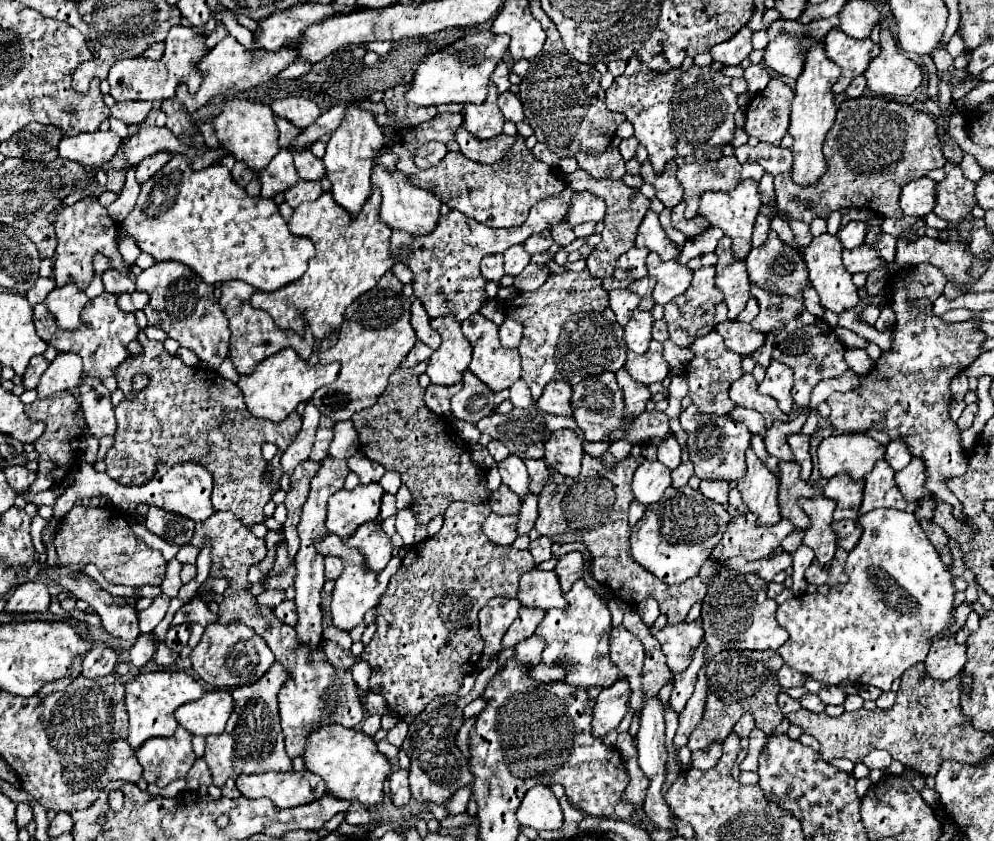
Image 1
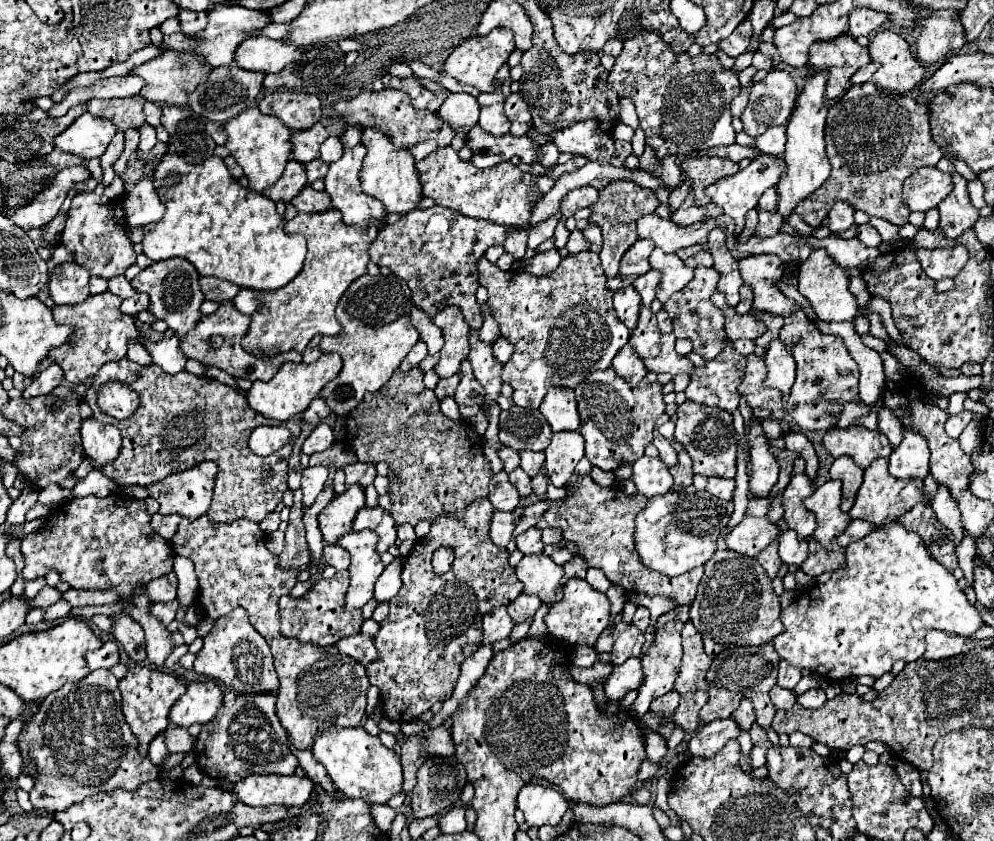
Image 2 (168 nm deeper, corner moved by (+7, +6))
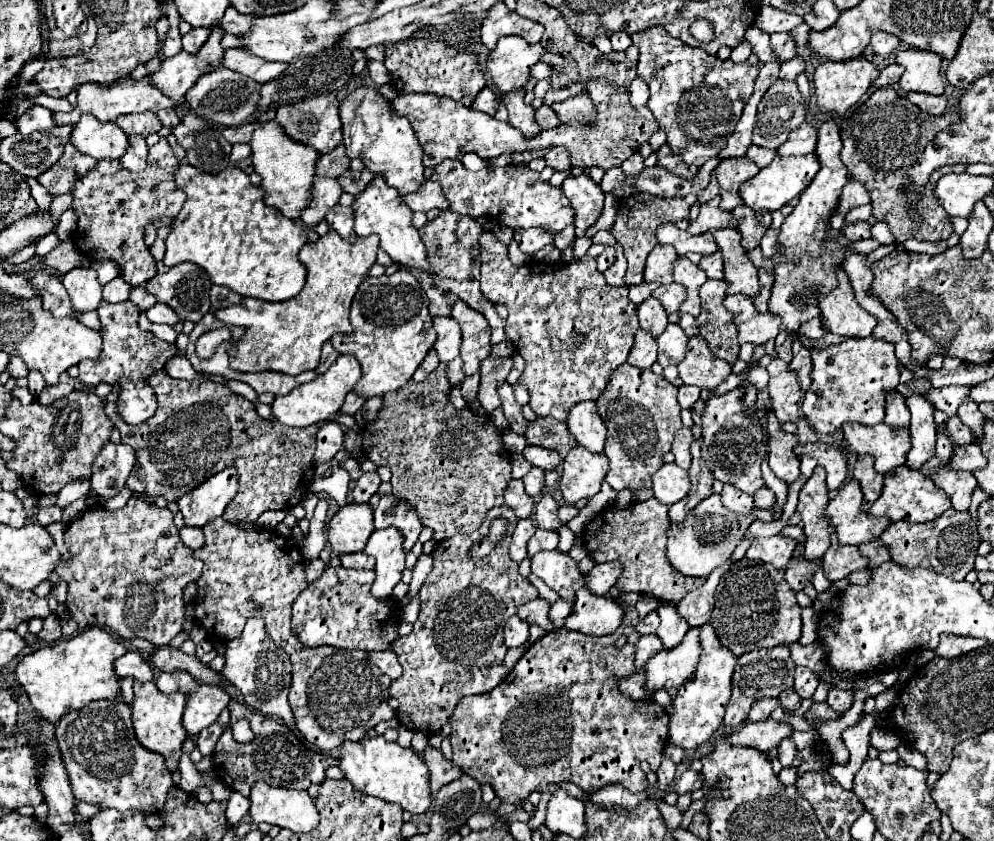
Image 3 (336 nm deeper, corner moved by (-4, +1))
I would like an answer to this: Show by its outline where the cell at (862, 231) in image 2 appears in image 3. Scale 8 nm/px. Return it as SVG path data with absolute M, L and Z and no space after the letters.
M855 222L855 224L849 224L843 234L847 236L847 240L865 240L865 238L871 238L871 224L869 222Z

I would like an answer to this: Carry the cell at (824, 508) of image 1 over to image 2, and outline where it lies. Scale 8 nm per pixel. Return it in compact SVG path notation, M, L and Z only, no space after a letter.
M826 481L810 497L804 499L806 509L810 509L816 515L818 527L814 531L814 539L826 549L830 549L832 539L844 533L844 529L852 521L848 513L840 513L840 501L842 501L840 481Z

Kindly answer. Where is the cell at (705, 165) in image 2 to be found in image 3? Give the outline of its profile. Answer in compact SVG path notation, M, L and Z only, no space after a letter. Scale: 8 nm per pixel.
M725 158L719 162L717 168L713 168L713 176L717 178L719 186L721 186L721 208L723 210L733 210L735 206L741 204L741 198L739 198L739 186L741 182L753 178L755 174L759 172L759 168L749 162L747 158Z

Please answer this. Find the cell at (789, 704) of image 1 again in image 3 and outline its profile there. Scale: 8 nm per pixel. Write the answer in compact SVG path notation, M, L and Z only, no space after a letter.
M793 688L783 690L783 694L779 694L779 702L781 702L781 706L787 708L789 712L793 712L793 710L797 710L797 708L801 706L801 698L799 698L799 694L797 694Z

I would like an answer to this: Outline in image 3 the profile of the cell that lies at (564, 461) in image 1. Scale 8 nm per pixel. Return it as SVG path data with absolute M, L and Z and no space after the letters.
M575 446L563 460L563 472L559 486L567 504L575 504L581 498L591 498L599 492L601 482L609 470L605 454L589 452L587 448Z

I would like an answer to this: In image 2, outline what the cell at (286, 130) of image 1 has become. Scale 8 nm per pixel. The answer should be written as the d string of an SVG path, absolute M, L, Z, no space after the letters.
M316 123L312 129L306 129L304 133L292 133L292 159L300 163L310 163L320 157L320 145L328 137L328 131L322 123Z

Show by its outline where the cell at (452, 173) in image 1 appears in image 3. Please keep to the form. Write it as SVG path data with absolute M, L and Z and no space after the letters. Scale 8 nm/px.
M447 160L435 166L431 180L439 180L439 184L443 186L443 194L449 200L449 210L471 218L499 220L495 224L513 230L543 226L543 230L557 234L567 224L571 224L575 216L563 190L539 180L539 172L533 172L527 166L515 166L515 164L507 164L503 168L487 166L479 172L469 172L461 160Z

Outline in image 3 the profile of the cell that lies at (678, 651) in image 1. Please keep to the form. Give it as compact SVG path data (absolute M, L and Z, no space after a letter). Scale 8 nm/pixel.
M709 624L701 626L699 638L701 656L697 662L697 670L693 678L679 688L669 710L669 742L683 750L701 748L719 728L723 728L723 714L731 696L731 676L737 662L737 658L727 648L721 646L719 638L715 636Z

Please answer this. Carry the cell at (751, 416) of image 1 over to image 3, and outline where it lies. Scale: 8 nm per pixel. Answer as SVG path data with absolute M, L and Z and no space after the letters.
M803 418L797 422L795 436L797 436L799 444L805 444L805 442L817 442L817 440L819 440L819 438L817 438L817 434L813 432L813 428L811 428Z

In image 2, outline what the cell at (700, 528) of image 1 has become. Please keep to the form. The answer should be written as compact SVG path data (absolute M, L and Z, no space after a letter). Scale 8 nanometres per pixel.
M694 485L684 489L684 493L668 491L666 495L656 495L648 499L636 517L636 551L648 569L666 573L668 577L692 571L714 555L716 539L728 525L732 511L732 501L720 501L706 491L694 489Z

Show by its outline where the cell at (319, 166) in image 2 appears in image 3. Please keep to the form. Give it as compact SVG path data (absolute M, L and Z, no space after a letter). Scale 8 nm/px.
M347 170L343 176L337 178L337 182L339 182L339 186L341 186L345 192L357 194L357 192L361 192L361 190L365 188L367 180L373 178L371 174L373 174L373 172L369 172L369 170L363 170L363 172L351 172L351 170Z

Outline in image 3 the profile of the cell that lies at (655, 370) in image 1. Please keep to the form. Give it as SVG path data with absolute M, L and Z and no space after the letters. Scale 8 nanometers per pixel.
M701 336L689 338L685 360L677 366L677 370L683 384L693 384L699 388L715 388L731 374L731 366L715 358Z

